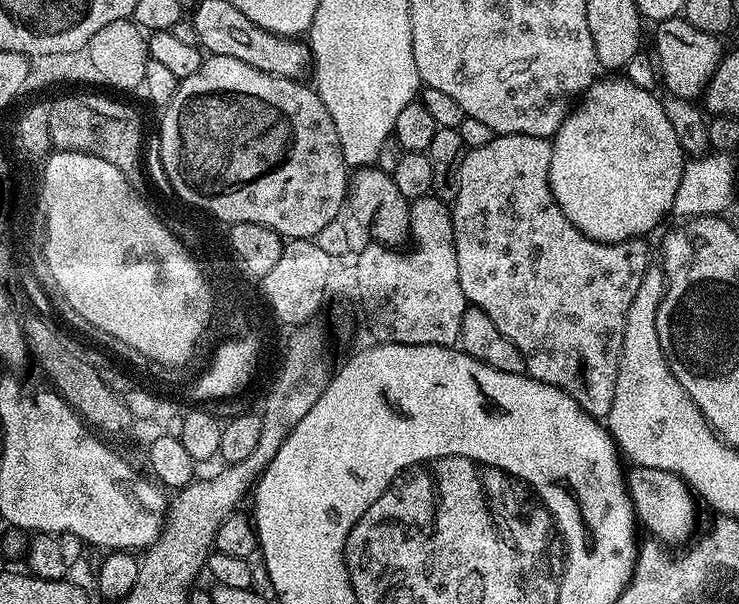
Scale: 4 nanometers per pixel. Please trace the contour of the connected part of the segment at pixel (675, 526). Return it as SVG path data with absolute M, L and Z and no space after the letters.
M629 467L626 472L628 498L641 525L649 528L655 539L669 546L684 546L693 539L696 528L696 504L698 500L684 479L657 468Z

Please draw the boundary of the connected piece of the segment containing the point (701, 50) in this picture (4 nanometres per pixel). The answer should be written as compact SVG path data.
M683 15L659 21L655 28L654 59L663 83L664 80L668 83L667 91L678 98L695 101L703 93L704 87L710 82L714 70L720 64L721 41L717 37L706 34L706 30L698 30L698 26L690 26L690 22L686 22Z

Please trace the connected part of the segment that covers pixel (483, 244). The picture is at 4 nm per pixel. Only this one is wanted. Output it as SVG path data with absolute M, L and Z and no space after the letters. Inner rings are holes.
M510 134L509 136L493 135L490 142L486 142L486 146L478 146L465 151L464 161L462 162L462 182L458 186L458 198L451 201L452 225L454 226L454 250L458 254L458 282L462 282L462 294L468 299L469 305L478 310L482 310L482 314L487 314L490 322L494 322L494 326L498 326L498 330L510 342L514 342L514 346L518 346L518 354L522 354L524 359L524 372L533 376L538 382L546 382L550 386L554 386L558 390L562 390L566 394L570 394L570 398L574 398L574 402L578 402L578 406L582 406L582 410L586 410L586 414L597 418L607 417L610 406L614 402L614 386L618 382L618 366L620 365L620 355L622 354L622 334L626 330L626 310L630 310L630 302L634 302L634 294L638 294L638 286L642 286L642 278L646 275L646 270L650 263L648 257L648 248L644 245L643 239L623 240L617 244L607 244L606 242L598 242L592 240L586 234L582 234L582 230L578 230L578 226L574 226L570 222L570 218L566 218L566 214L562 214L562 210L558 206L558 202L552 197L552 191L548 185L548 171L550 170L550 154L552 153L551 139L543 136L523 136L522 134Z

